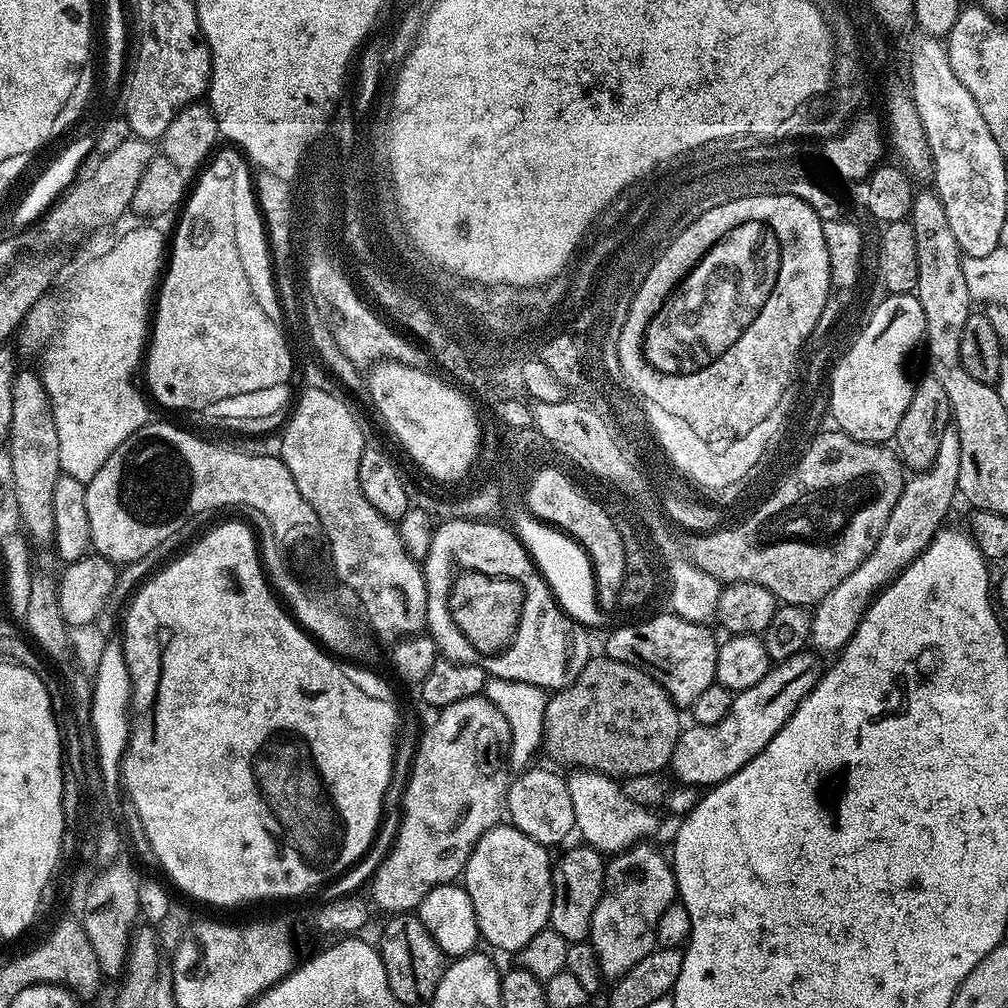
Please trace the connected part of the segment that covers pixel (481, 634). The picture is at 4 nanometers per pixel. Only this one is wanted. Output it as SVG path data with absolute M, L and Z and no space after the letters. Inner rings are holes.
M454 520L440 522L435 525L428 556L422 561L422 571L426 582L426 598L428 599L428 623L426 625L427 635L435 642L439 655L454 664L473 664L478 666L489 677L497 680L517 680L533 684L545 690L559 690L570 686L578 674L587 666L590 653L588 653L588 636L583 624L577 623L567 615L556 603L555 595L548 587L547 580L540 575L529 551L520 542L520 537L515 531L507 532L499 528L496 522L485 522L483 520Z

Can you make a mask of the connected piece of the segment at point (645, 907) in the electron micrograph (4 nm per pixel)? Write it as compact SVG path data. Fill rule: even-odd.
M641 842L625 852L615 853L604 870L604 893L594 910L590 943L598 954L600 972L612 982L625 976L657 948L658 918L678 896L676 873L669 857L650 845Z

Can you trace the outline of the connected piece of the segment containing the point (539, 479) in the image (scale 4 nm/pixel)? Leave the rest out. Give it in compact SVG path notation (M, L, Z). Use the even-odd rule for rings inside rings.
M541 467L531 477L527 485L528 508L533 517L543 520L544 523L555 526L559 531L569 535L578 541L580 547L592 563L592 568L612 568L610 578L596 578L596 588L604 588L604 597L608 598L612 588L620 584L620 568L622 559L620 556L620 539L612 540L612 526L606 523L606 517L598 513L595 506L582 499L583 487L571 484L556 468Z

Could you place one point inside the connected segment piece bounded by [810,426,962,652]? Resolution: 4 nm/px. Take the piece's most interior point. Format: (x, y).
(924, 504)

